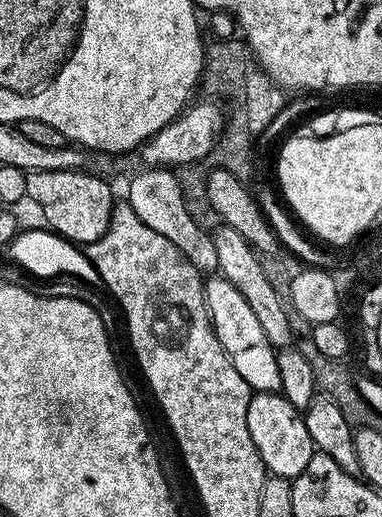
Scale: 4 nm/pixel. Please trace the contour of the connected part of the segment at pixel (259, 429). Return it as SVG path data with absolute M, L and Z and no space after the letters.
M254 392L247 407L247 431L251 431L255 451L259 451L259 459L263 459L266 470L272 476L295 478L307 467L307 463L311 463L315 448L302 410L295 408L280 392Z

